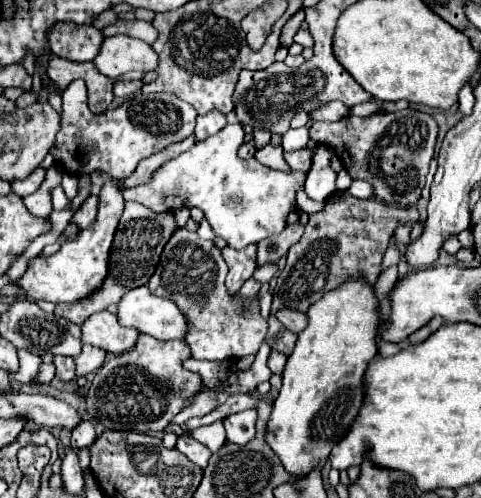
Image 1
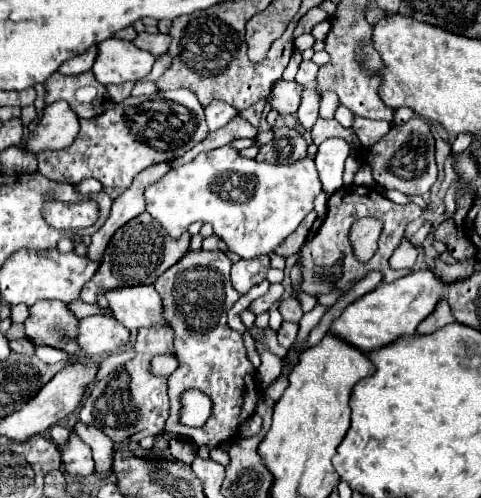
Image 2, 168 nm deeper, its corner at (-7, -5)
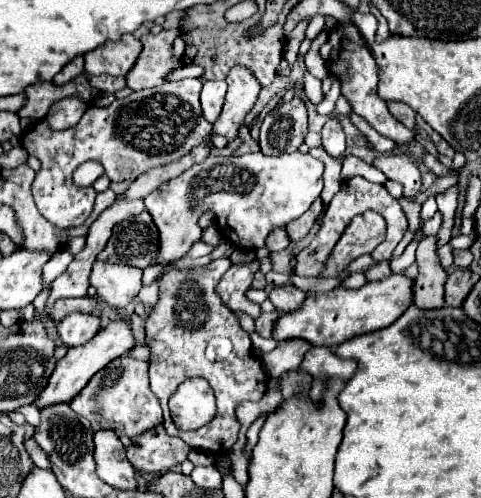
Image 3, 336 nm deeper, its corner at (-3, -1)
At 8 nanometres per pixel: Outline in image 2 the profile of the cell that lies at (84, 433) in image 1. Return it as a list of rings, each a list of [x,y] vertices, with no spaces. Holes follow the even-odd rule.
[[[76,434],[70,436],[68,446],[62,446],[62,470],[76,476],[88,476],[94,472],[92,450],[88,450],[88,444],[84,444]]]

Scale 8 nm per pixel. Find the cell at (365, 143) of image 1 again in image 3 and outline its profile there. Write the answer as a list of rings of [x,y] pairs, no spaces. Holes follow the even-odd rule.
[[[398,146],[394,154],[380,154],[374,166],[382,170],[388,180],[400,182],[404,186],[404,196],[416,196],[422,190],[416,158],[406,150],[406,146]]]

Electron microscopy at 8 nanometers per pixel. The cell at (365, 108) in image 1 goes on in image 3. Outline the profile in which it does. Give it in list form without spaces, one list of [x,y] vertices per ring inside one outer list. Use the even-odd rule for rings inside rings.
[[[330,74],[330,80],[332,80],[332,88],[330,88],[330,92],[328,92],[328,94],[326,94],[326,98],[316,106],[316,112],[318,112],[318,114],[326,114],[326,116],[334,112],[336,98],[340,96],[340,80],[332,78],[332,74]]]

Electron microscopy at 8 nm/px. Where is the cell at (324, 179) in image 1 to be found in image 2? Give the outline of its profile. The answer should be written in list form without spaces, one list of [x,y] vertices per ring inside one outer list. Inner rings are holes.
[[[328,138],[318,146],[314,162],[324,194],[330,196],[342,186],[344,160],[348,158],[348,154],[350,154],[350,144],[344,138]]]

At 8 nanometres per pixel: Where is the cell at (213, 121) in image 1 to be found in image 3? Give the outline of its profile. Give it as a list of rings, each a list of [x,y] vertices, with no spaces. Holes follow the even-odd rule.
[[[208,80],[204,82],[204,88],[200,92],[202,112],[208,122],[216,122],[216,118],[222,112],[224,106],[224,94],[226,94],[226,82],[224,80]]]

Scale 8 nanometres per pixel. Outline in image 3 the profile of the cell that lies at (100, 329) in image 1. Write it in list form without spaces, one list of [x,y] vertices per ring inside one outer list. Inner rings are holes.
[[[70,314],[58,324],[60,340],[66,346],[82,346],[100,330],[100,318],[96,314]]]

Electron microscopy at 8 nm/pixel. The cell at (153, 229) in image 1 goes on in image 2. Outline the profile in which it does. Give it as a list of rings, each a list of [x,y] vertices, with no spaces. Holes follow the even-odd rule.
[[[142,212],[140,216],[132,218],[132,222],[126,222],[110,240],[104,260],[100,264],[100,270],[94,274],[94,278],[82,288],[80,300],[86,304],[96,304],[100,294],[106,294],[108,290],[120,288],[120,286],[146,286],[154,284],[156,278],[166,272],[172,264],[176,264],[190,246],[190,234],[184,232],[180,238],[172,238],[154,218],[150,218],[148,212]]]

